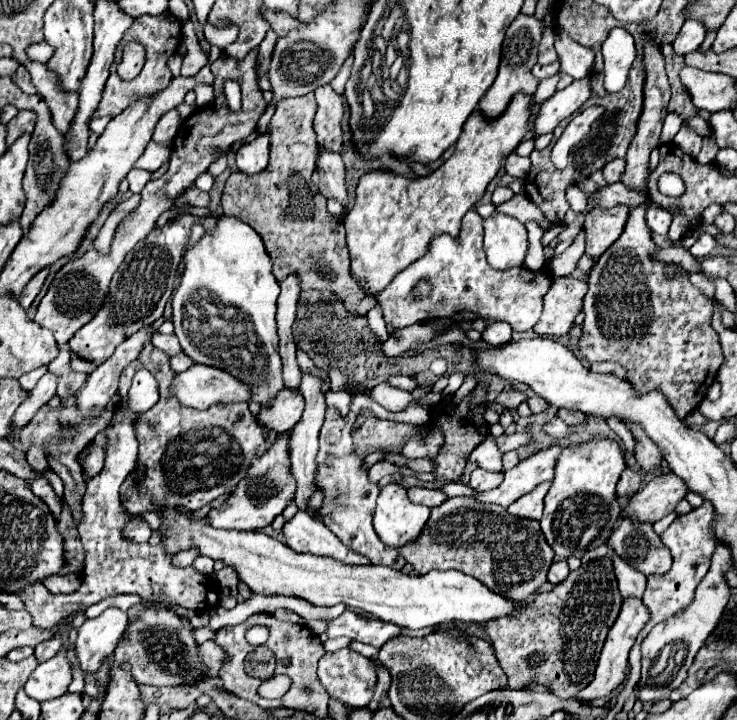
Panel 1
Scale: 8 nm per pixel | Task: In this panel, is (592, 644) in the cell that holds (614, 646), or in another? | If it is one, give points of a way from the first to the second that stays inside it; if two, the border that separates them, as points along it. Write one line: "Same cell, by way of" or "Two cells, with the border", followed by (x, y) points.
Two cells, with the border (588, 684), (592, 683), (600, 652), (604, 647), (608, 632), (613, 628), (614, 622), (618, 619), (621, 608)

